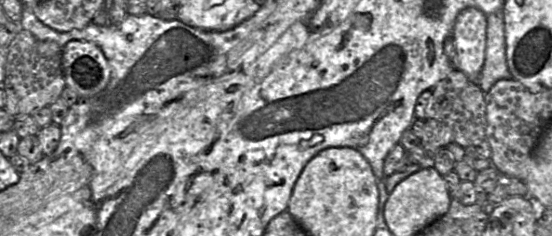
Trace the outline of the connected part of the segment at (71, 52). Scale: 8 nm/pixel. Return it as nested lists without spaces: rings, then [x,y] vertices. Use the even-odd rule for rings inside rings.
[[[69,41],[63,47],[62,68],[66,86],[80,98],[103,91],[111,78],[109,61],[101,48],[89,41]]]

